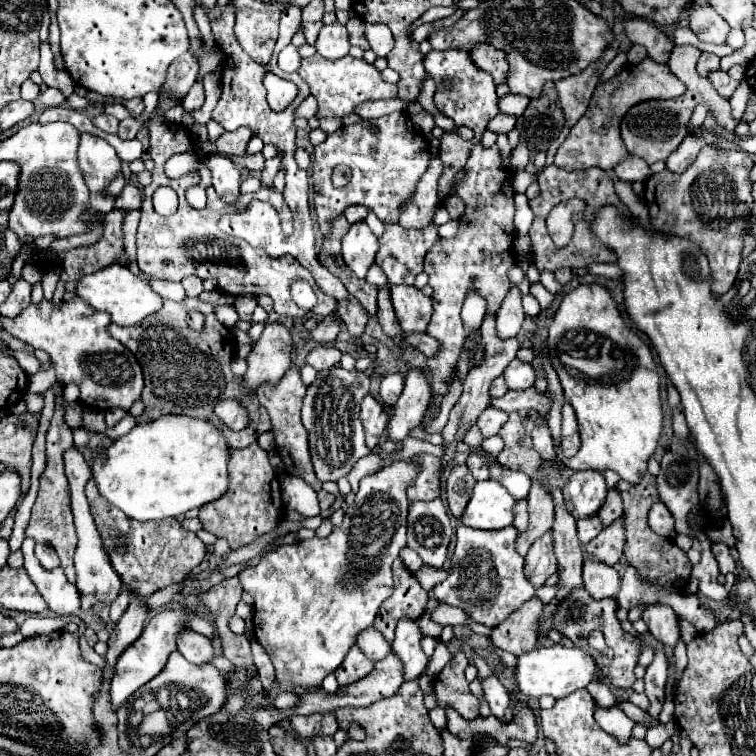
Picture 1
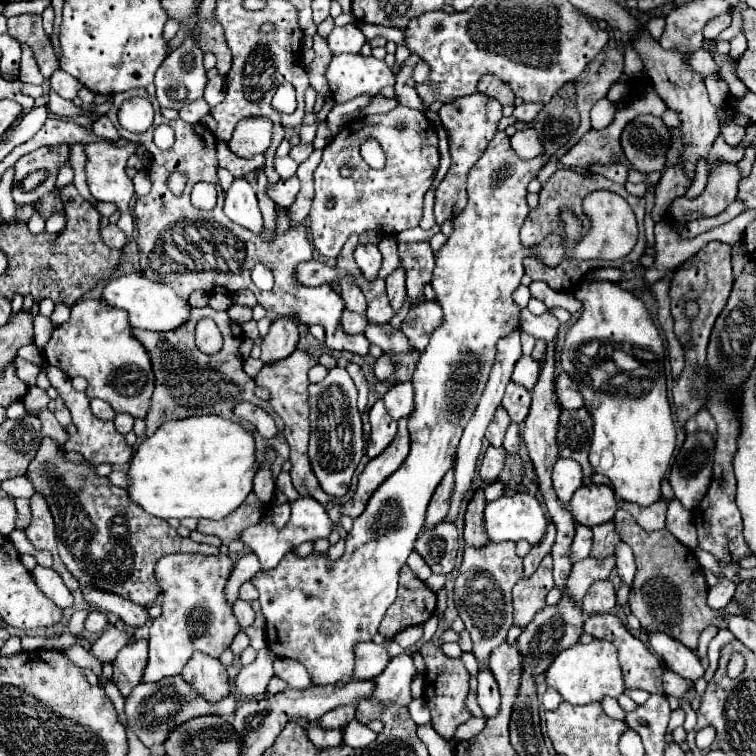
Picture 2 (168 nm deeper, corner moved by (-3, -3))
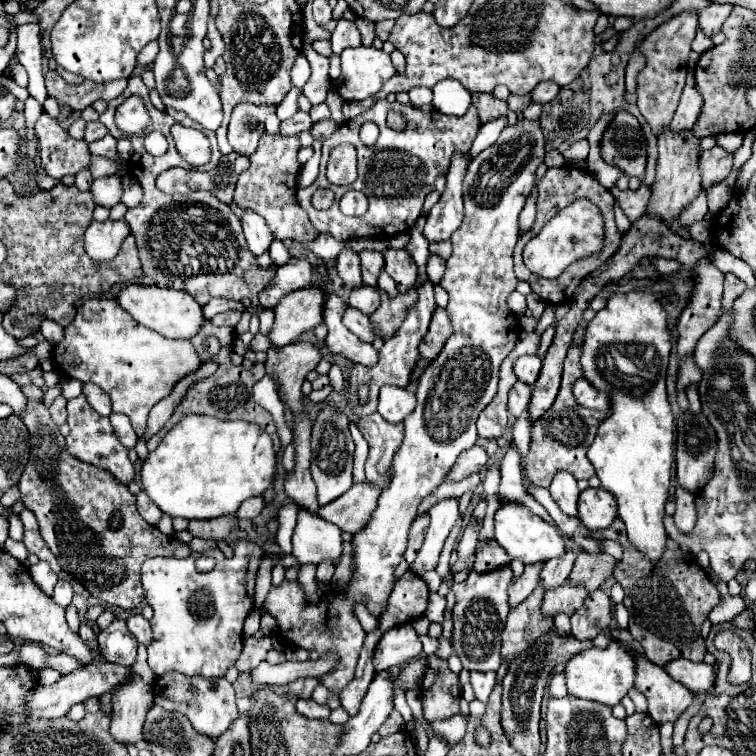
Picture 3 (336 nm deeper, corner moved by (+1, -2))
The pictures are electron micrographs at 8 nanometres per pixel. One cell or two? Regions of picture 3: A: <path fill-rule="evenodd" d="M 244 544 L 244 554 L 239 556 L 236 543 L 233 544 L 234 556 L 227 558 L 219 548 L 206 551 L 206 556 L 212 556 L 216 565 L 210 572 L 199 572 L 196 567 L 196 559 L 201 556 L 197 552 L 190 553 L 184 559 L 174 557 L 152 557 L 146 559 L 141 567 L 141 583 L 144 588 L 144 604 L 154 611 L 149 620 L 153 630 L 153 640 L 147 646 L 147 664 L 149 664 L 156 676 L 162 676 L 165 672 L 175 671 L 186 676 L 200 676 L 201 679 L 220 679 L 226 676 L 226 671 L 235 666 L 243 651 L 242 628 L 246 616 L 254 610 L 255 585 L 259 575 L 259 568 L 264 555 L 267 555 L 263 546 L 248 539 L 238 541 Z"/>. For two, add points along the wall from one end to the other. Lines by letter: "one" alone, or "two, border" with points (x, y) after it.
A: one

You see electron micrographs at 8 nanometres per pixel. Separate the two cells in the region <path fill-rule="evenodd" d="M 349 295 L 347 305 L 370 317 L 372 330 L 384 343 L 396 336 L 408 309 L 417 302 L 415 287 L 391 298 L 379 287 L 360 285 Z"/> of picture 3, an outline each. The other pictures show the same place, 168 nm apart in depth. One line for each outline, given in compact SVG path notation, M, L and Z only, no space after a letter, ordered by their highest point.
M360 285L358 288L352 289L349 295L347 305L360 310L368 317L373 315L381 303L379 287Z
M415 287L408 292L399 293L397 296L389 297L382 289L379 289L381 303L370 317L372 330L376 337L380 337L384 343L391 340L398 333L408 309L417 302L417 290Z

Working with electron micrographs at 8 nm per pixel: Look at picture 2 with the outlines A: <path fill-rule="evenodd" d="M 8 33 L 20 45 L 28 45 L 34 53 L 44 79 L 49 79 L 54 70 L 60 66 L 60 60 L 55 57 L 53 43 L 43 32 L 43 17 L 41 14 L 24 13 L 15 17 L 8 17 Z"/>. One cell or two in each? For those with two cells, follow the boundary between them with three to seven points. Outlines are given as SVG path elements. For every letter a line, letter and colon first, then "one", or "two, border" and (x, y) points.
A: one

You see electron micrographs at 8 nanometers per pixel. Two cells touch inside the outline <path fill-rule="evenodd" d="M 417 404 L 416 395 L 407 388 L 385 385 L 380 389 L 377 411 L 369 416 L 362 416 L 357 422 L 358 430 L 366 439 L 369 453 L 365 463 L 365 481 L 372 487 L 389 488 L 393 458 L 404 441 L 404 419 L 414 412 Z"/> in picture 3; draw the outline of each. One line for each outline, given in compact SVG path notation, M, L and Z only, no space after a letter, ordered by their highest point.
M385 385L380 389L377 411L387 422L399 424L414 412L416 404L416 395L407 388Z
M376 411L369 416L362 416L357 427L369 446L365 481L382 490L389 488L393 458L404 441L404 424L391 424Z

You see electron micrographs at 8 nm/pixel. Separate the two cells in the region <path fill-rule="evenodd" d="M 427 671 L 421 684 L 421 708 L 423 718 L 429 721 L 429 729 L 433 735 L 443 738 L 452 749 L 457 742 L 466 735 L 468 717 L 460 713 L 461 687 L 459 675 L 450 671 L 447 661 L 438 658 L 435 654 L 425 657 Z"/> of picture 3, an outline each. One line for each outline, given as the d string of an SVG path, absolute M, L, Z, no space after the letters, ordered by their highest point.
M435 654L425 657L425 659L427 661L427 671L420 689L423 718L426 721L444 721L460 713L461 687L459 685L459 675L451 672L447 661L438 658Z
M455 714L444 721L429 721L429 729L431 729L433 735L443 738L449 749L452 749L466 735L467 721L468 717L462 714Z

